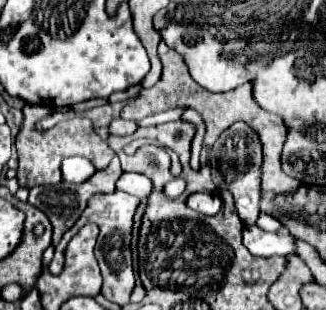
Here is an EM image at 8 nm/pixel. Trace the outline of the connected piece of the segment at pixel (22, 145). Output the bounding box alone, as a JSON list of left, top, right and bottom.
[17,105,115,187]

